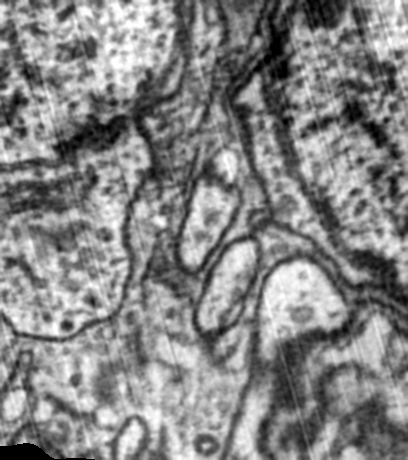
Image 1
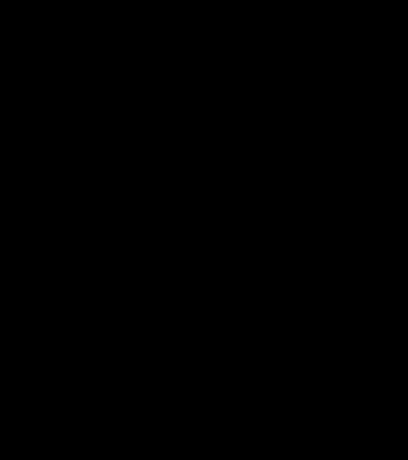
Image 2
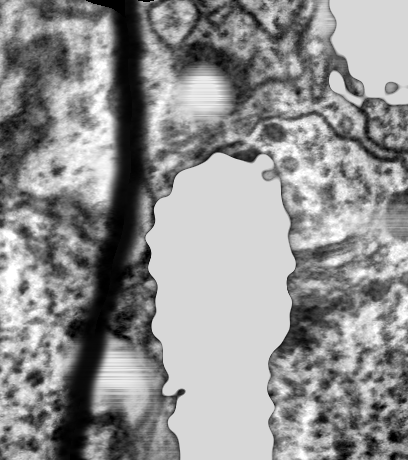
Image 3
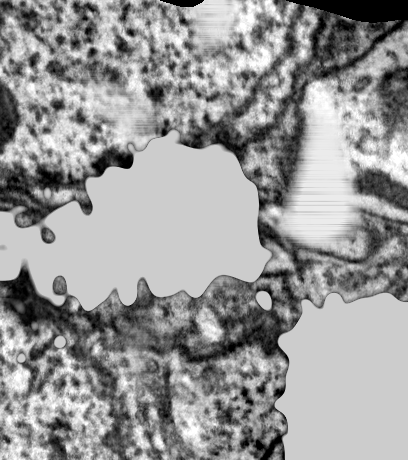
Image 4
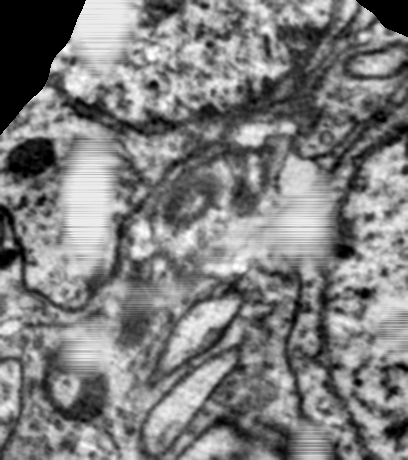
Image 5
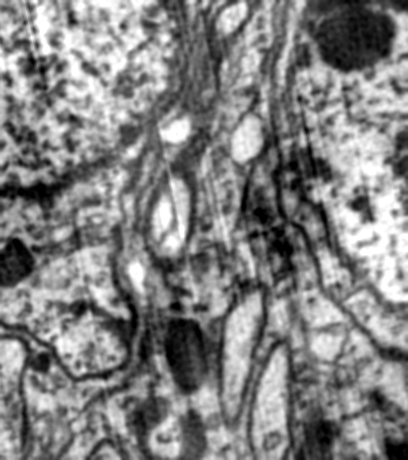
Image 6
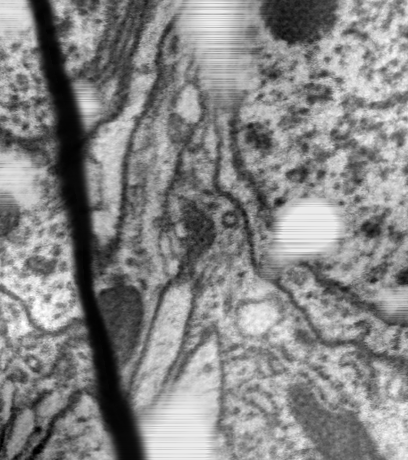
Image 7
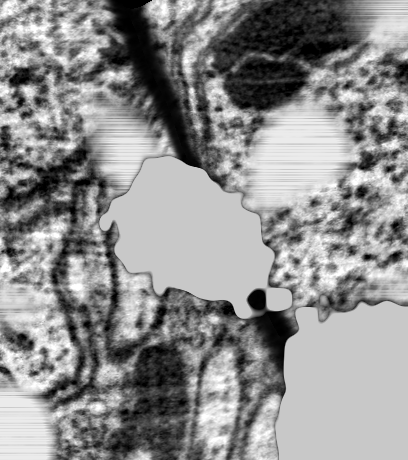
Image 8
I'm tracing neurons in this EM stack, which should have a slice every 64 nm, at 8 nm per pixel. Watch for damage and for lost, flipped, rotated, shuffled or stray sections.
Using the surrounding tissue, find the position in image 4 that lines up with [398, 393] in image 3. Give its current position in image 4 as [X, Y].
[14, 440]

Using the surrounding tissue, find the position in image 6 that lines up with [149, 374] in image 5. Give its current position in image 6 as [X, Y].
[227, 386]

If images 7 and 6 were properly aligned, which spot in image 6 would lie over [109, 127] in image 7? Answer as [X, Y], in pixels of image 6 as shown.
[182, 156]

